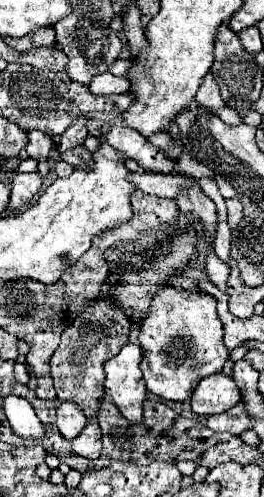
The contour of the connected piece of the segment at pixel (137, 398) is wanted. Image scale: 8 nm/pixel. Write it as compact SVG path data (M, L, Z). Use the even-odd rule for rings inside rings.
M127 343L105 363L105 393L131 423L143 423L143 401L147 399L139 363L141 347L135 343Z

